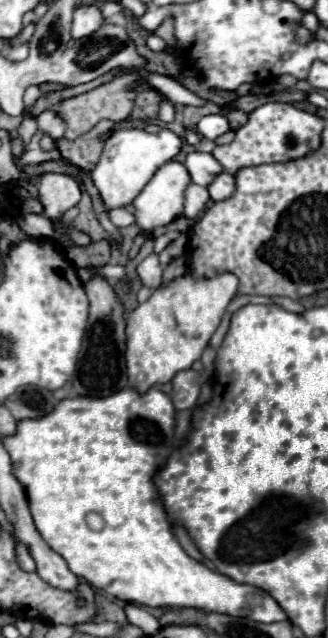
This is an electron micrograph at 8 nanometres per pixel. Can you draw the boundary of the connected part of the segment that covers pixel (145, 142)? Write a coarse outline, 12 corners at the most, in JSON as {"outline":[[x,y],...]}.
{"outline":[[114,130],[90,172],[106,208],[128,206],[182,138]]}

